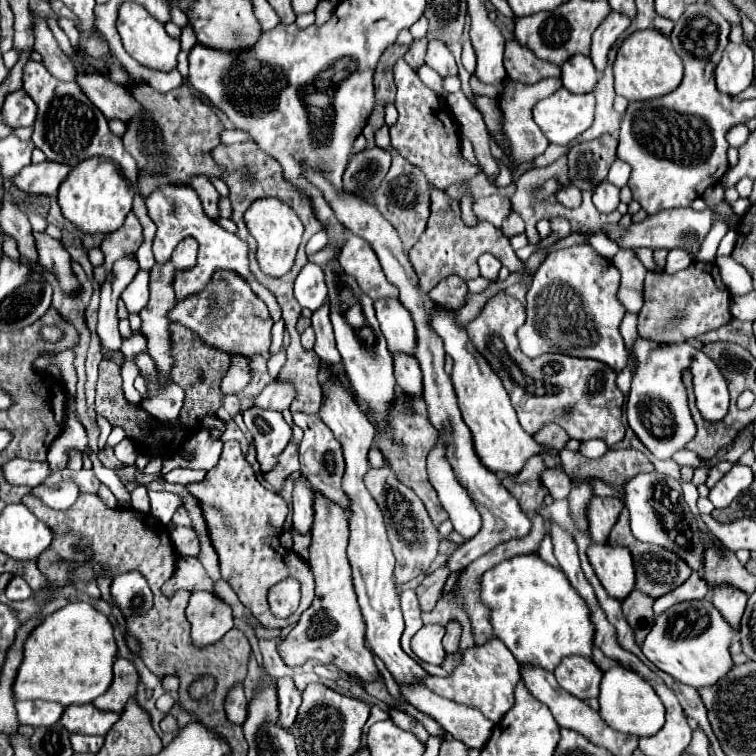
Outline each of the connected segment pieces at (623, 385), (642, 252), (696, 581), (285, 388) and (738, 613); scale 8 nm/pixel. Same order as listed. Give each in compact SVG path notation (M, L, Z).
M629 360L629 366L617 376L617 386L621 388L623 394L627 394L629 386L631 386L631 366L633 366L633 360Z
M637 248L635 250L637 252L637 256L639 256L639 260L643 262L643 266L651 272L663 272L663 268L659 268L657 264L655 264L655 260L653 260L653 250L649 250L649 248Z
M693 572L689 576L689 580L685 584L681 584L679 588L675 588L673 592L667 592L665 596L659 596L653 604L653 612L655 616L663 614L667 608L671 608L673 604L685 602L685 600L697 600L697 598L705 598L709 594L709 586L705 580L699 578L697 572Z
M273 382L253 400L253 406L263 408L263 410L279 410L281 412L281 410L289 408L293 396L295 396L295 392L293 392L293 388L289 388L289 384Z
M715 586L711 602L721 612L721 616L725 616L725 620L729 620L733 630L739 630L739 622L741 622L747 598L749 596L745 592L741 592L741 590L737 590L737 588Z

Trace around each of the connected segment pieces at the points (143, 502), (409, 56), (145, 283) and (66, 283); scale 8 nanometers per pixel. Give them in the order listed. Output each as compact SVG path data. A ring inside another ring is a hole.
M140 483L131 492L132 508L138 512L150 513L150 502L146 487Z
M427 38L413 40L413 44L409 46L409 50L407 50L407 54L403 58L417 70L425 62L425 50L427 50Z
M139 272L137 278L133 278L131 284L125 288L121 300L125 302L129 314L139 314L149 300L149 274Z
M33 232L33 238L37 244L37 254L39 254L41 266L59 278L59 282L67 294L73 294L77 290L79 282L71 272L71 256L65 250L65 246L61 244L61 240L55 240L45 232Z

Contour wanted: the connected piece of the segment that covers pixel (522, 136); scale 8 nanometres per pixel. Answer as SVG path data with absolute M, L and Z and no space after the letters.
M505 76L505 88L503 92L499 94L499 108L503 112L503 134L505 134L505 144L509 148L509 156L515 164L531 164L537 156L541 156L549 142L545 140L545 136L541 134L541 130L537 128L533 116L531 116L531 110L533 106L541 100L541 98L547 98L549 94L557 92L563 84L561 84L561 78L545 78L545 80L539 80L537 84L521 84L521 82L515 82L511 80L509 76Z

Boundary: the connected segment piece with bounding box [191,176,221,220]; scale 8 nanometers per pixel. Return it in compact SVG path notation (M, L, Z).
M195 176L193 178L193 190L199 194L201 202L203 202L203 208L205 208L205 214L211 216L211 218L219 218L219 192L215 190L215 186L205 178L205 176Z

